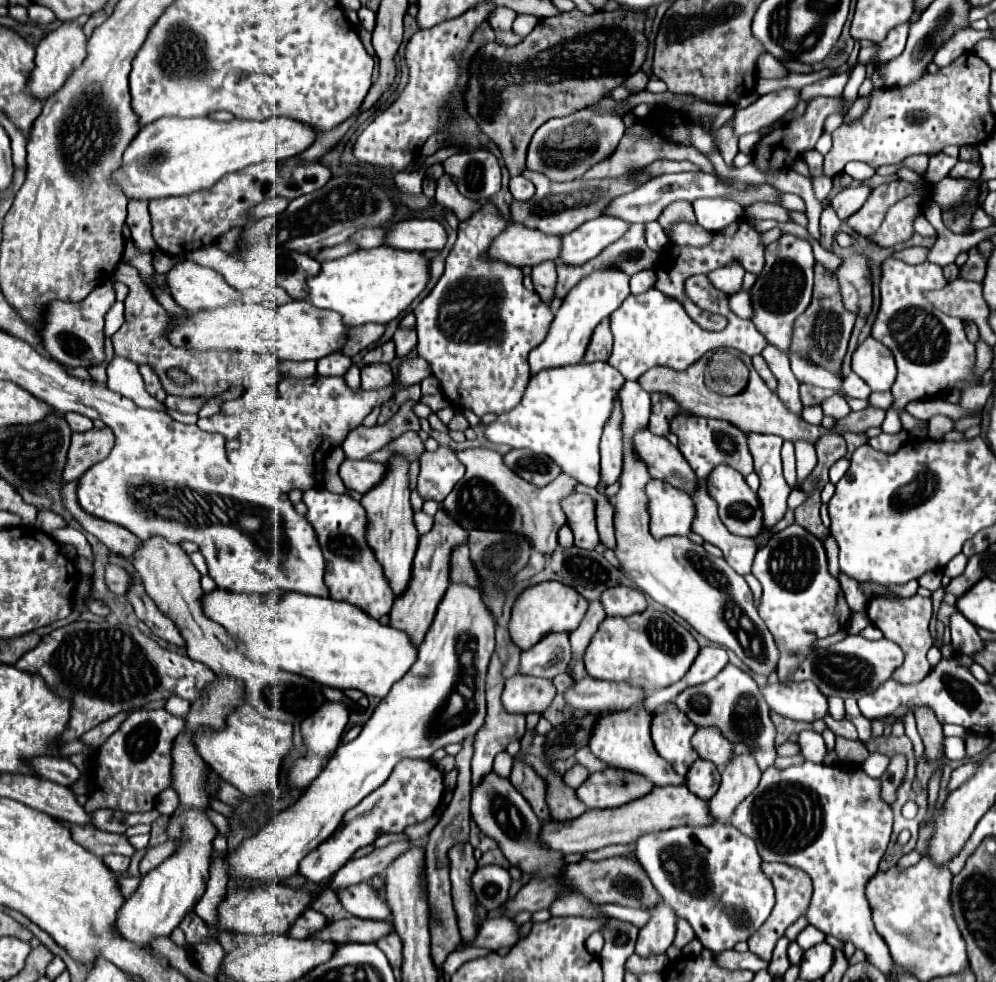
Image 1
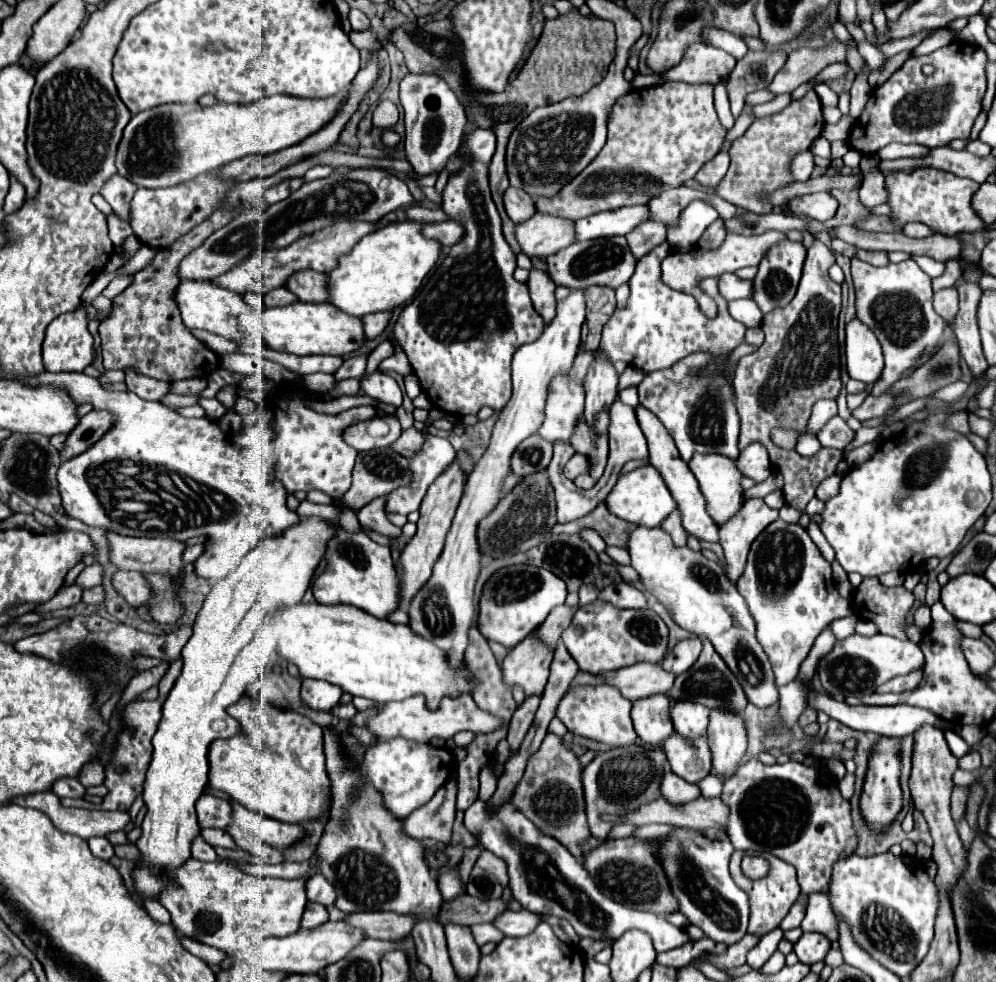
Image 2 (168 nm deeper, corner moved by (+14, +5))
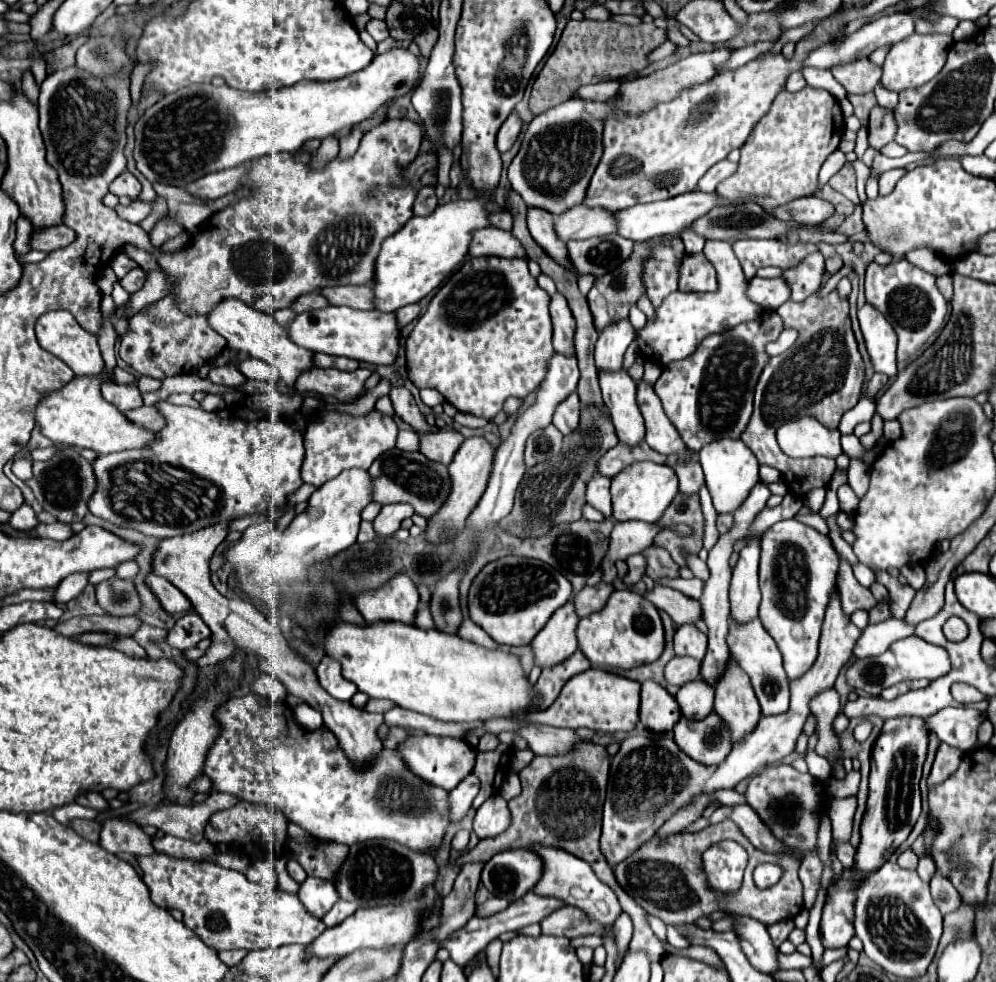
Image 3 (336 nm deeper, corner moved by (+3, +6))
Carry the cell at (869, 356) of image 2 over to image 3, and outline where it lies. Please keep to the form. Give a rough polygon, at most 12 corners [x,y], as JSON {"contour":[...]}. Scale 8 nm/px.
{"contour":[[869,303],[857,311],[873,369],[897,375],[897,335]]}

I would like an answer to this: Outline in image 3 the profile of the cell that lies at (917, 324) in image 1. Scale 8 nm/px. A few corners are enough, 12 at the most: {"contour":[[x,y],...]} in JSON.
{"contour":[[869,263],[865,298],[893,325],[907,365],[945,325],[935,275]]}

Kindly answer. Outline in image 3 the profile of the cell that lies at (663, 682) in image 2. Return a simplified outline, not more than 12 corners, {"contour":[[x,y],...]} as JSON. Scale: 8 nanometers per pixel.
{"contour":[[673,657],[663,669],[669,685],[681,687],[699,677],[701,663]]}

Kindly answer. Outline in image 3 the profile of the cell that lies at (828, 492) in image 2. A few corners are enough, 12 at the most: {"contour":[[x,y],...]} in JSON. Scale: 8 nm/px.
{"contour":[[841,485],[837,491],[841,511],[853,515],[859,497],[849,485]]}

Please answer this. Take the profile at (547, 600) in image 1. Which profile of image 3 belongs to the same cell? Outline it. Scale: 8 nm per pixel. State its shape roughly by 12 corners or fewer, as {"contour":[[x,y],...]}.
{"contour":[[501,557],[469,589],[499,645],[529,645],[573,595],[547,563]]}

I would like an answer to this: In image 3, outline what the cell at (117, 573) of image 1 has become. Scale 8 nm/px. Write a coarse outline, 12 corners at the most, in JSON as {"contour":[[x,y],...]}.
{"contour":[[149,573],[145,583],[165,611],[191,609],[189,599],[167,579]]}

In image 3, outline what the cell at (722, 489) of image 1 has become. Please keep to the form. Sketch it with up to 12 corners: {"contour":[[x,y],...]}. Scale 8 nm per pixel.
{"contour":[[713,441],[699,463],[717,513],[735,513],[759,483],[743,441]]}

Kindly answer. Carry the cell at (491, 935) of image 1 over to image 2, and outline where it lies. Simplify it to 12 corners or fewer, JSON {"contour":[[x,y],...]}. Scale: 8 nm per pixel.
{"contour":[[506,910],[494,920],[504,936],[526,936],[540,914]]}

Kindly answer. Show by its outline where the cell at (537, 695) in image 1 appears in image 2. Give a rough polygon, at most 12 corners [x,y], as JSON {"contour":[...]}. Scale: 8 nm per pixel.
{"contour":[[536,630],[504,658],[504,682],[542,694],[554,650]]}

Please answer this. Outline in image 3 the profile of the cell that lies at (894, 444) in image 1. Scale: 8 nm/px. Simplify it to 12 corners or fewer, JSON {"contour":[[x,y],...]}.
{"contour":[[843,435],[841,445],[849,457],[867,457],[857,435]]}

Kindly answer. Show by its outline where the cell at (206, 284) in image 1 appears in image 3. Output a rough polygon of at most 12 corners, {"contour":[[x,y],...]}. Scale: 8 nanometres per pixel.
{"contour":[[219,301],[207,323],[229,349],[277,367],[287,385],[313,367],[273,315]]}

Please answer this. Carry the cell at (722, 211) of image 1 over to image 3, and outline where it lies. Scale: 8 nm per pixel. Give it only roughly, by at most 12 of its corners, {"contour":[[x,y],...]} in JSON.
{"contour":[[683,227],[679,235],[689,255],[703,251],[705,239],[693,231]]}

